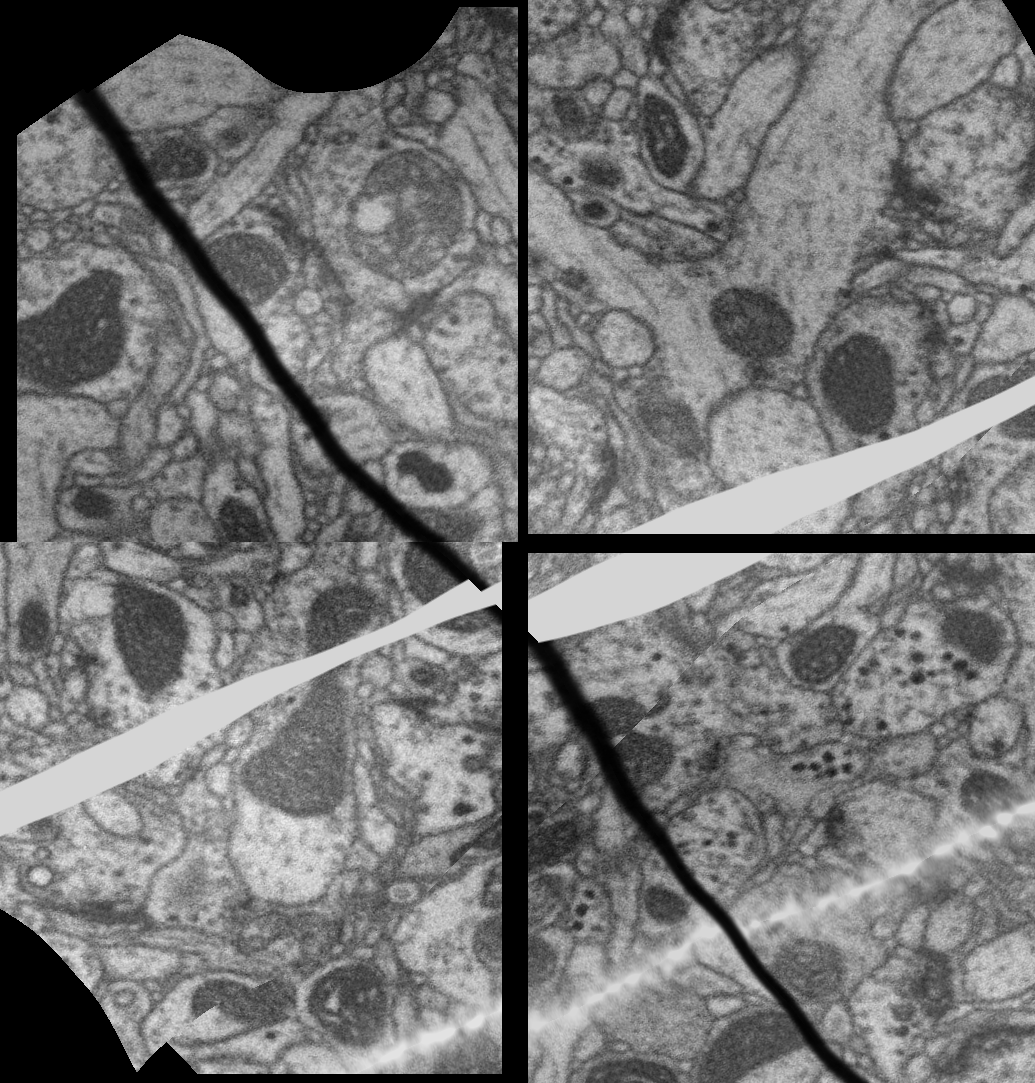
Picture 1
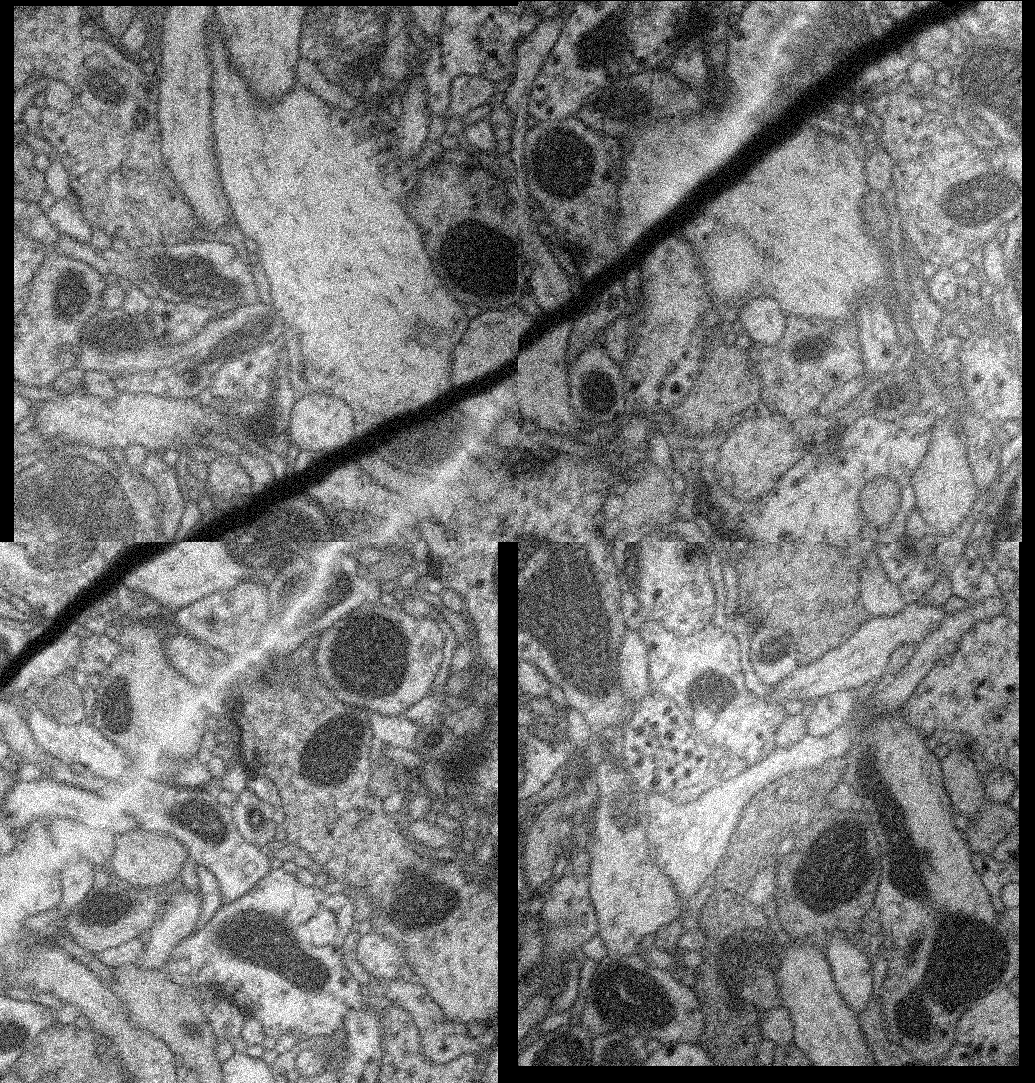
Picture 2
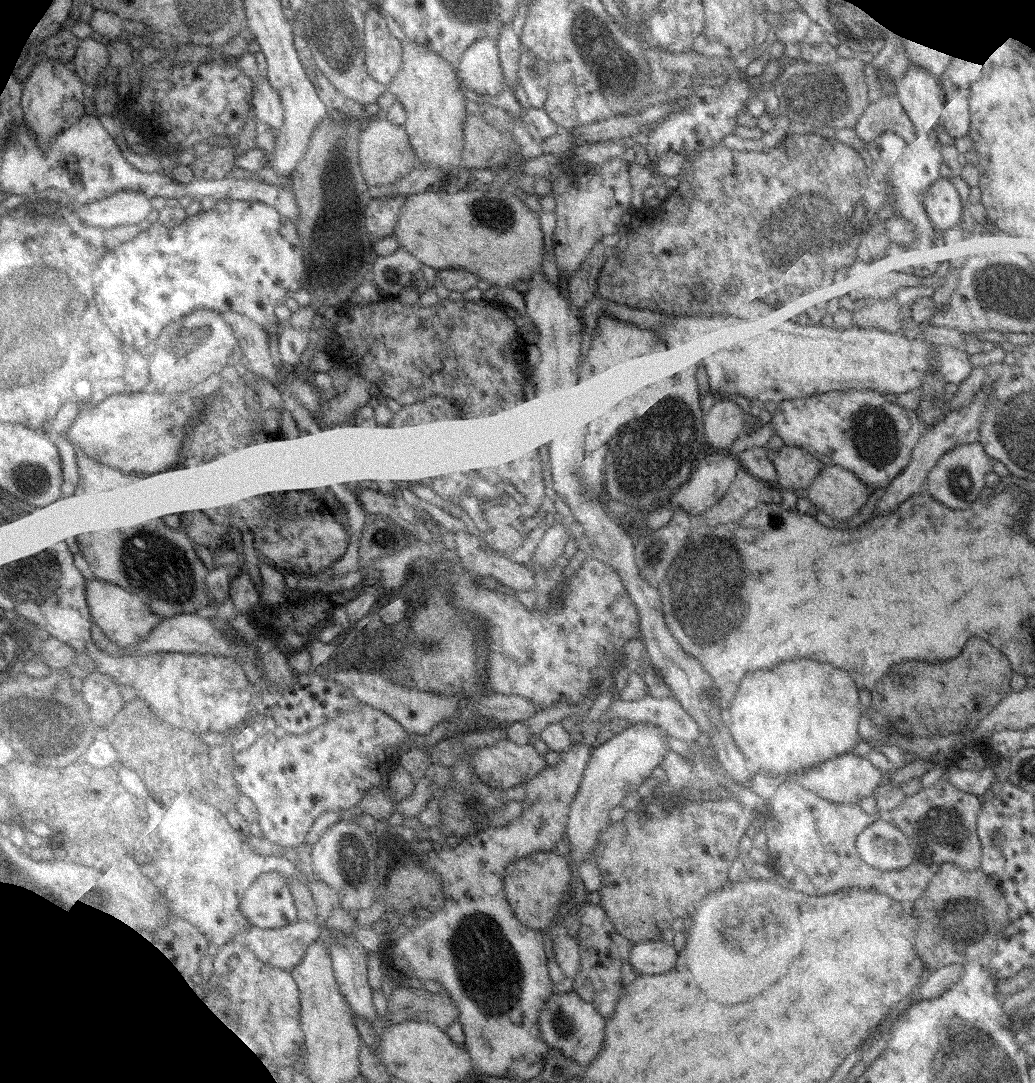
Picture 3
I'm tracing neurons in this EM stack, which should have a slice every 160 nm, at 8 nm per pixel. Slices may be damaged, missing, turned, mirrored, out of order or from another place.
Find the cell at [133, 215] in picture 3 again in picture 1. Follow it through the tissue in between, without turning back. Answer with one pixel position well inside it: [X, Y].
[29, 706]

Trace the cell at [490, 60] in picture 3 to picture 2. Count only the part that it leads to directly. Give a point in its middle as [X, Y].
[203, 826]

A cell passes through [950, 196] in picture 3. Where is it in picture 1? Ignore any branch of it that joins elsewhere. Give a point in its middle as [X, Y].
[437, 107]

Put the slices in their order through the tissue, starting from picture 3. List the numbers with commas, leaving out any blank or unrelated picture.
3, 2, 1

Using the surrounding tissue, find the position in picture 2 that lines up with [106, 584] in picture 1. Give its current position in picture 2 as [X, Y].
[186, 939]

